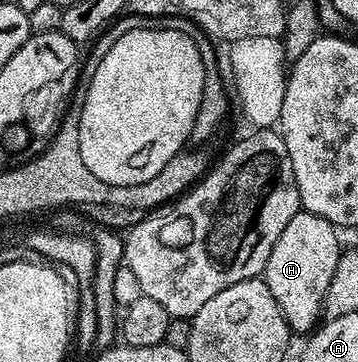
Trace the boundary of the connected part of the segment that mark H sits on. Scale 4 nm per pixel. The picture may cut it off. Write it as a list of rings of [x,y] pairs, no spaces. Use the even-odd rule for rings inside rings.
[[[300,209],[293,220],[285,224],[285,232],[277,236],[277,244],[273,244],[273,252],[269,252],[261,277],[269,292],[273,292],[273,300],[277,300],[287,327],[296,335],[310,335],[320,325],[325,292],[329,292],[329,280],[333,280],[333,268],[337,268],[341,253],[339,234],[329,220]]]

